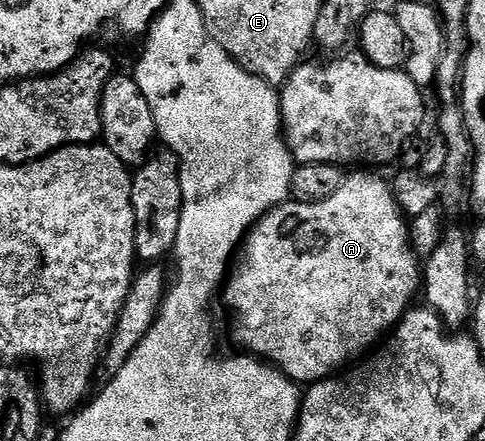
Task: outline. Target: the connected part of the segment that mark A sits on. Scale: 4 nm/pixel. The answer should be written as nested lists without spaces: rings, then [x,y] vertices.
[[[375,171],[352,173],[355,173],[352,177],[351,174],[344,176],[341,191],[337,191],[337,195],[333,195],[329,199],[324,201],[288,199],[283,204],[270,209],[243,238],[243,243],[237,250],[237,256],[230,266],[226,282],[221,289],[221,301],[224,301],[235,312],[235,337],[243,344],[240,346],[248,353],[260,359],[266,359],[296,383],[321,381],[324,377],[338,374],[344,367],[350,366],[356,359],[362,358],[380,338],[390,334],[391,330],[399,324],[404,313],[412,308],[414,301],[411,300],[414,299],[415,293],[417,297],[421,289],[421,261],[411,247],[409,221],[399,210],[392,182],[388,178],[386,181],[385,178],[378,177],[375,174],[378,172]]]

